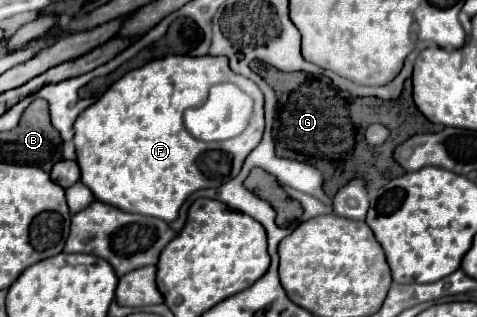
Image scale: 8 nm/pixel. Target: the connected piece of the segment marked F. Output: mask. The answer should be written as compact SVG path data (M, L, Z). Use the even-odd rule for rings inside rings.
M167 55L161 59L153 59L139 69L125 73L119 81L115 81L93 105L89 105L73 123L73 143L77 151L77 163L81 169L81 181L93 191L93 195L109 203L113 207L121 207L123 211L133 211L141 215L159 217L163 221L173 221L179 213L183 201L199 189L205 187L221 187L233 179L245 157L259 145L265 129L263 119L263 93L259 87L229 69L229 61L225 57L189 57L189 55ZM217 83L235 83L243 93L253 99L253 113L245 131L233 139L225 141L199 141L195 139L183 125L183 111L189 107L199 107L205 103L209 87Z

